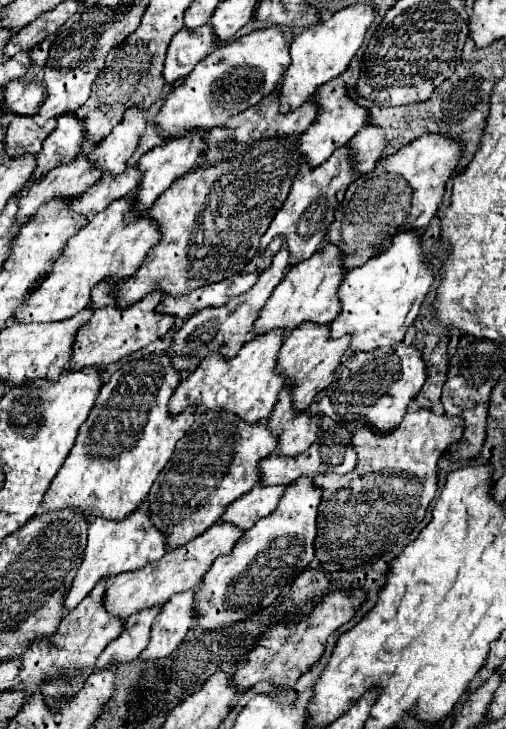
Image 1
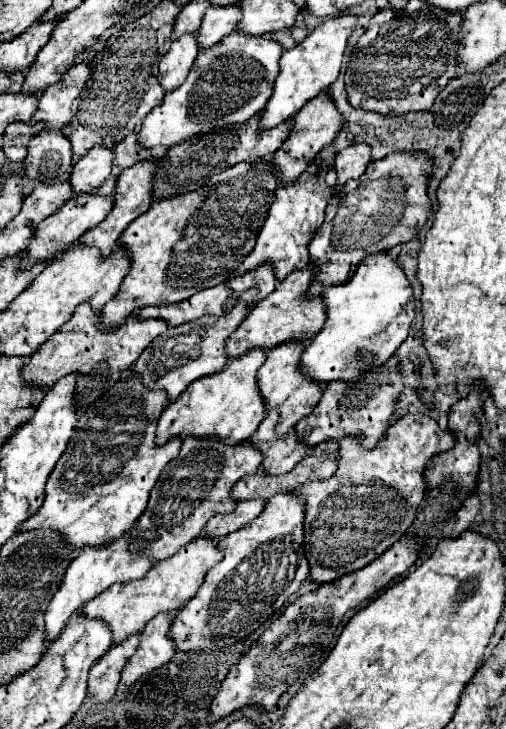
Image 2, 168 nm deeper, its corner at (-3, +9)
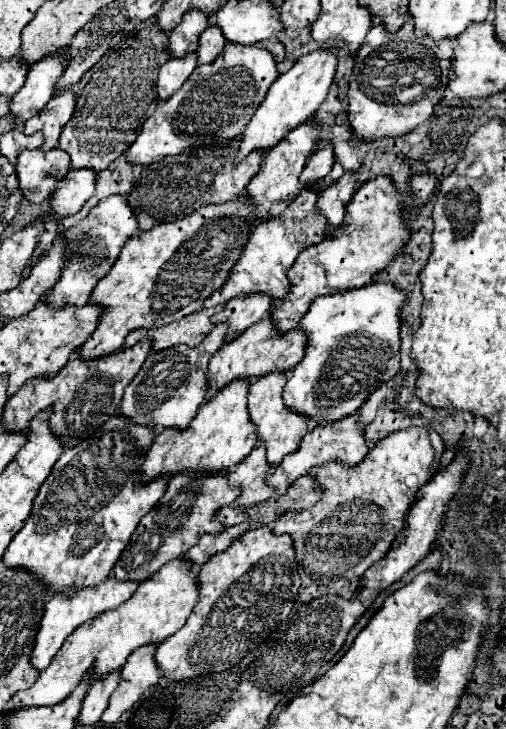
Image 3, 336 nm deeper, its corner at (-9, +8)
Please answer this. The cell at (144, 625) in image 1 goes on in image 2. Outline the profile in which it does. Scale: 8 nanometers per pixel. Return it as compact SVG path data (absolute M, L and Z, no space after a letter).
M140 633L132 635L130 639L126 639L116 647L110 647L110 651L96 661L96 665L90 669L88 679L88 695L90 695L88 699L92 703L106 703L116 695L120 673L130 655L134 655L134 651L138 649L138 643Z

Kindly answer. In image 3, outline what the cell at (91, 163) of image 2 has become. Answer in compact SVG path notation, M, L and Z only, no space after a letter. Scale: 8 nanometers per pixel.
M92 168L70 170L66 178L58 182L50 202L50 220L46 220L46 232L38 238L38 246L34 256L40 256L50 248L52 240L58 236L58 218L76 214L86 200L94 196L96 190L96 172Z

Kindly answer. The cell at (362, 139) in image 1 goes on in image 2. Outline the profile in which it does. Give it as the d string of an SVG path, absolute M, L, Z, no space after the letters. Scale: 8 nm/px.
M364 143L352 145L336 153L334 169L338 173L338 185L344 185L348 179L360 177L370 163L370 147Z

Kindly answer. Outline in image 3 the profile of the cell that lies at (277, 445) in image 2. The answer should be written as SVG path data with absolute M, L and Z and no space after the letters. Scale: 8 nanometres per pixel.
M256 446L238 466L230 468L230 484L240 486L242 494L236 498L234 506L254 506L262 500L270 500L276 496L276 490L266 484L266 476L272 474L272 464L266 460L266 446Z

